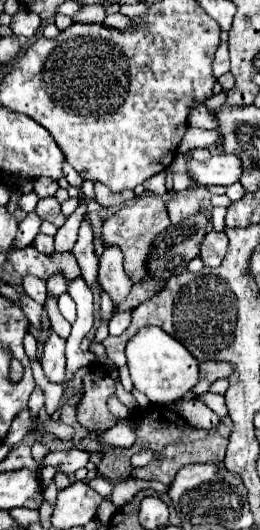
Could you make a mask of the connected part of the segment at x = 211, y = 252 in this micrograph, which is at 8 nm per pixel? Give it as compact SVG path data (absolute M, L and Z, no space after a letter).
M207 232L203 244L201 244L201 254L199 258L207 268L217 268L223 262L223 256L227 252L227 236L223 232Z

